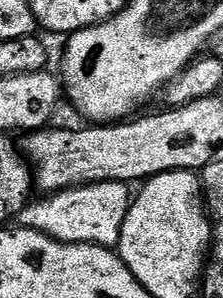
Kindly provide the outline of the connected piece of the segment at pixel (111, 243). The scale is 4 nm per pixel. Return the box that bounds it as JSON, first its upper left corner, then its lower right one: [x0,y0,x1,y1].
[18,181,130,249]

